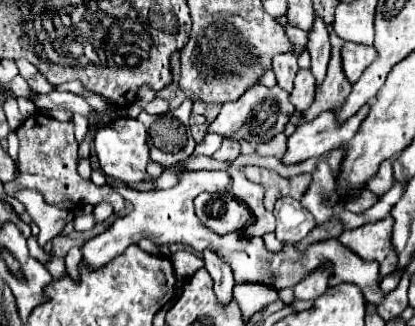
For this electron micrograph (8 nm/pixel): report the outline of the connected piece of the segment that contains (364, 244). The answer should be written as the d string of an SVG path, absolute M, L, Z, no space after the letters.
M390 214L380 222L372 222L354 230L344 230L338 240L362 258L378 260L382 266L382 276L386 276L394 272L398 264L398 252L392 244L392 228L394 218Z

